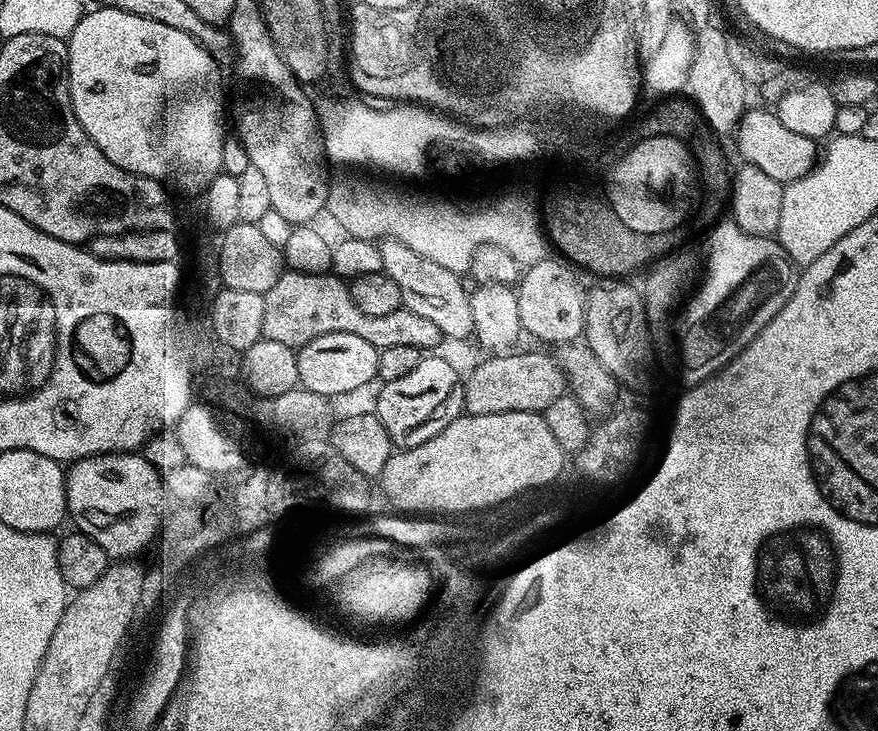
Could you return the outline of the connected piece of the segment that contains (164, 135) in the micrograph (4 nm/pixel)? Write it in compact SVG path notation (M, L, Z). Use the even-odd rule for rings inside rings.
M97 6L93 12L85 11L80 17L78 26L74 26L72 35L67 37L68 46L68 89L72 99L72 109L86 134L114 162L114 166L122 166L122 170L130 170L139 176L158 180L165 186L177 188L180 192L203 193L216 175L222 172L222 146L226 139L224 132L224 84L220 81L221 65L216 63L209 52L190 34L182 30L174 30L174 26L165 26L163 22L154 22L154 18L138 18L138 14L130 14L126 10Z

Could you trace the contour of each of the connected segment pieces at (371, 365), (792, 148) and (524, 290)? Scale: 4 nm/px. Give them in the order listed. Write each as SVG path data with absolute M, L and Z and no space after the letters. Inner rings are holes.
M322 334L314 342L306 342L296 353L299 387L329 398L356 392L378 377L380 349L370 346L358 334Z
M749 107L736 127L734 141L740 151L741 161L744 164L753 164L755 168L770 174L774 182L779 184L793 184L798 178L810 174L818 163L817 141L806 138L806 134L798 134L782 126L782 122L776 116L775 111L764 108Z
M545 258L523 269L515 289L520 327L544 344L563 346L579 341L584 335L585 285L580 285L577 269L563 259Z

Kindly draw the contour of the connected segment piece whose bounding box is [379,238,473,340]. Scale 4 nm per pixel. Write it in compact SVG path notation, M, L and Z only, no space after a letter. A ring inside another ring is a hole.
M385 238L379 241L379 245L384 273L398 286L404 307L414 310L414 314L427 318L429 322L434 322L441 337L468 340L473 335L471 302L469 295L462 290L461 277L446 270L446 266L438 266L438 262L430 262L430 258L422 258L422 254L410 250L406 242Z

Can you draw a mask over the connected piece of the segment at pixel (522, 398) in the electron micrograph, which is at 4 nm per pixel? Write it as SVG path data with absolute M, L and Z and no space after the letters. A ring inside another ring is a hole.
M513 350L508 355L489 355L473 370L469 376L465 375L462 380L462 408L469 416L474 414L502 414L503 412L538 412L543 413L566 392L564 372L559 363L552 360L544 352L520 352Z

